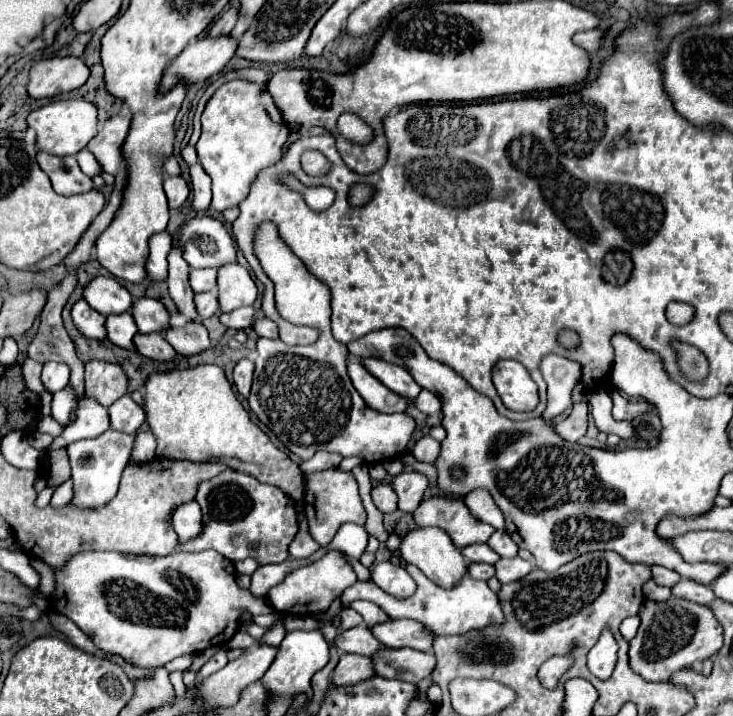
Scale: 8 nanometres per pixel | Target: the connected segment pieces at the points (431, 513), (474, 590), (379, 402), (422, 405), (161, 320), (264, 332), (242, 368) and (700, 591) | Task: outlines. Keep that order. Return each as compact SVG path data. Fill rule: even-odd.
M432 495L418 505L412 517L420 527L430 525L444 529L458 549L474 543L486 543L488 537L494 533L490 525L474 519L464 501L458 497Z
M406 565L406 571L416 581L416 593L412 597L394 599L394 597L388 597L372 581L356 581L352 587L348 587L342 593L342 603L352 603L356 599L372 601L378 607L382 607L382 611L386 611L386 615L390 615L390 619L408 617L408 619L420 621L422 625L426 625L426 629L430 629L430 633L434 633L434 637L436 635L466 633L466 631L472 631L472 629L484 629L486 625L492 625L492 623L504 623L504 613L500 609L498 597L486 585L486 581L476 581L476 579L470 579L468 575L464 575L462 581L458 581L452 589L442 589L442 587L434 585L418 567Z
M350 357L348 373L350 373L350 379L352 379L356 391L366 401L368 407L372 407L380 413L396 413L396 411L408 409L408 399L398 397L394 391L386 389L358 359Z
M422 389L420 391L420 395L416 397L416 407L422 411L422 413L426 413L427 415L432 415L436 413L440 413L442 409L441 403L438 403L438 399L430 393L430 391ZM436 405L436 407L434 407Z
M140 297L134 299L134 305L130 309L138 331L140 333L154 333L154 331L162 331L168 325L168 311L166 307L150 297Z
M256 319L254 321L254 331L260 335L260 337L268 337L268 339L278 339L278 325L270 319Z
M242 359L236 367L234 367L234 383L236 389L242 397L250 395L250 387L252 387L252 375L254 375L254 363L250 359Z
M684 577L672 587L672 595L694 601L694 603L702 603L702 605L710 605L714 601L714 593L710 585L702 585L702 583L684 579Z

